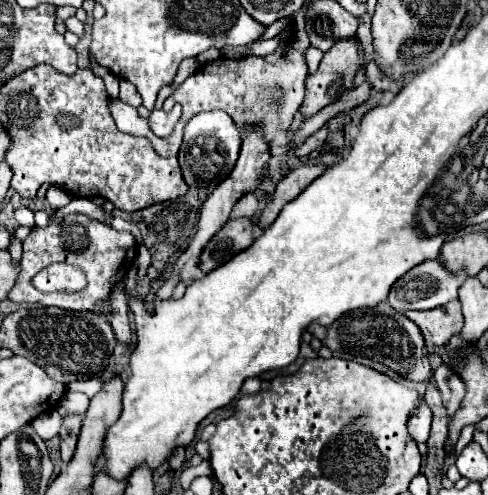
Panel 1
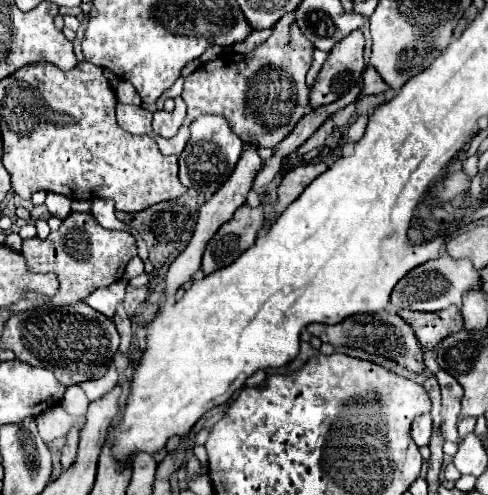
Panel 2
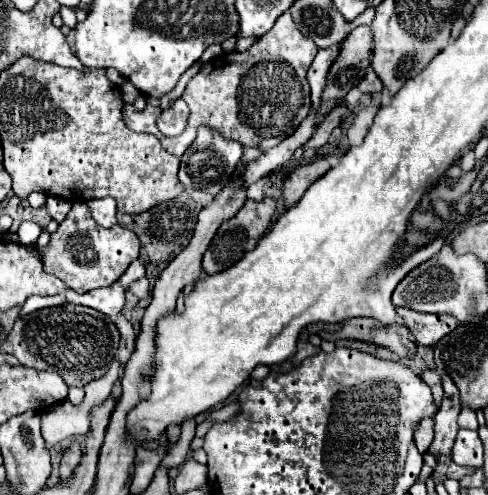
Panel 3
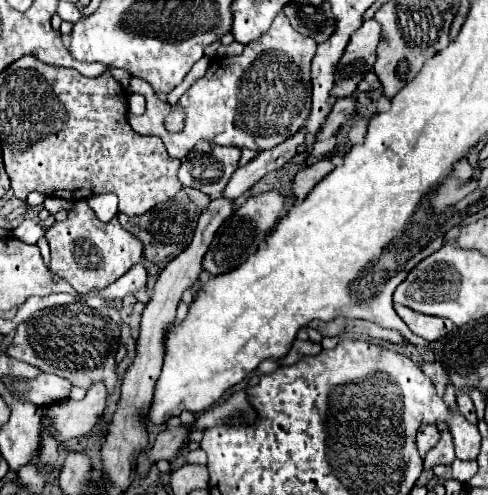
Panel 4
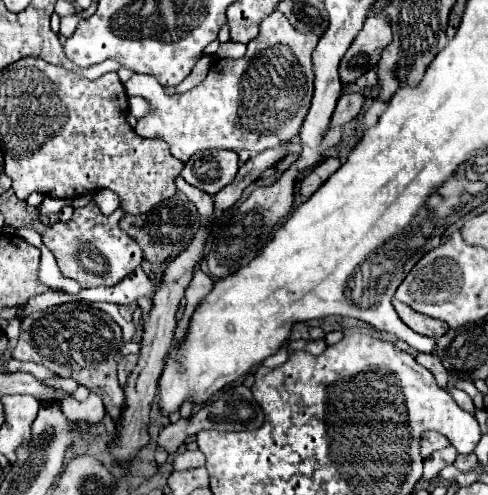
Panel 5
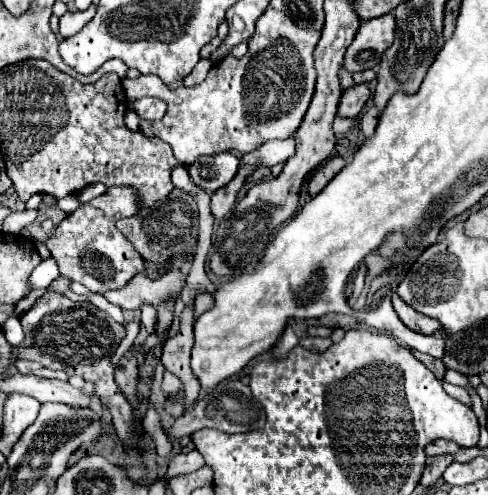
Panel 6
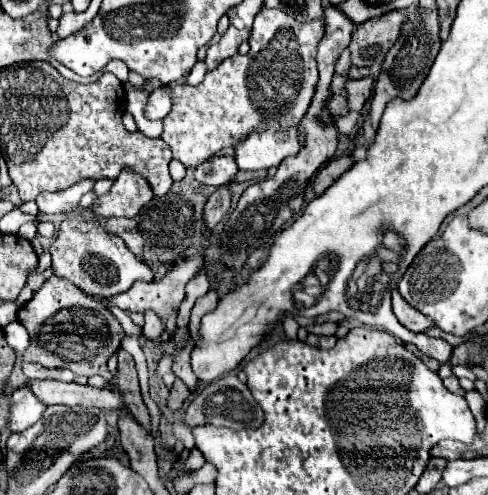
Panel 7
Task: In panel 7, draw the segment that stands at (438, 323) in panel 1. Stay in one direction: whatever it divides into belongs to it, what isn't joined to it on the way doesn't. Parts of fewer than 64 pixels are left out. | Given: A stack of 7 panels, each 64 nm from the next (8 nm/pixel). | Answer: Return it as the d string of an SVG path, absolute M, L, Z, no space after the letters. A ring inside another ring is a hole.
M398 290L392 292L392 310L396 314L396 318L400 320L400 324L404 324L408 330L412 332L426 332L434 326L434 322L424 316L422 312L418 312L416 308L412 308L402 296Z

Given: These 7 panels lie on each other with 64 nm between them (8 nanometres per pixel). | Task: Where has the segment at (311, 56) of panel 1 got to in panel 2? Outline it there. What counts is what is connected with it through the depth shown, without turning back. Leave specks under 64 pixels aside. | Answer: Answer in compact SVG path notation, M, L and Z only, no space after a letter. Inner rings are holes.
M314 50L314 54L312 54L312 66L310 66L310 72L308 72L308 86L314 84L320 68L322 68L322 64L324 64L324 60L326 60L326 56L328 56L328 52Z

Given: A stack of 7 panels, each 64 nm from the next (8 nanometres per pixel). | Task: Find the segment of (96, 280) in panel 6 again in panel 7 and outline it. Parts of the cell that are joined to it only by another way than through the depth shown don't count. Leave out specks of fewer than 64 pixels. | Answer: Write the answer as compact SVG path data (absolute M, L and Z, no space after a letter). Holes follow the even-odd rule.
M124 170L120 178L112 184L110 192L100 196L92 204L92 214L96 218L114 218L114 216L136 216L152 200L152 190L142 176L136 176L130 170ZM66 218L58 228L58 236L50 244L50 254L54 274L72 280L86 294L110 298L126 292L136 280L152 280L152 270L128 250L122 238L106 232L96 218Z

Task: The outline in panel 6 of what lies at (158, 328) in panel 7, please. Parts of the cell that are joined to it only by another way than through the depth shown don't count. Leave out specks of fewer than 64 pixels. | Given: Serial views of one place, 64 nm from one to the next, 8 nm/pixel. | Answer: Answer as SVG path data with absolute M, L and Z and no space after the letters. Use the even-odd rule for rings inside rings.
M142 306L142 324L148 330L148 334L154 334L154 326L156 326L156 308L154 306Z

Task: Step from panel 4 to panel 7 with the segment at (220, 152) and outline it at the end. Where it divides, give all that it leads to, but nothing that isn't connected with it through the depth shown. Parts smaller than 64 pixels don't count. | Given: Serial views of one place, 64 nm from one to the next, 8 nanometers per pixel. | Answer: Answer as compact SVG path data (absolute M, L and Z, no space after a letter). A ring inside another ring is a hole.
M214 156L196 166L194 178L202 186L224 186L236 176L236 172L238 166L232 156Z

